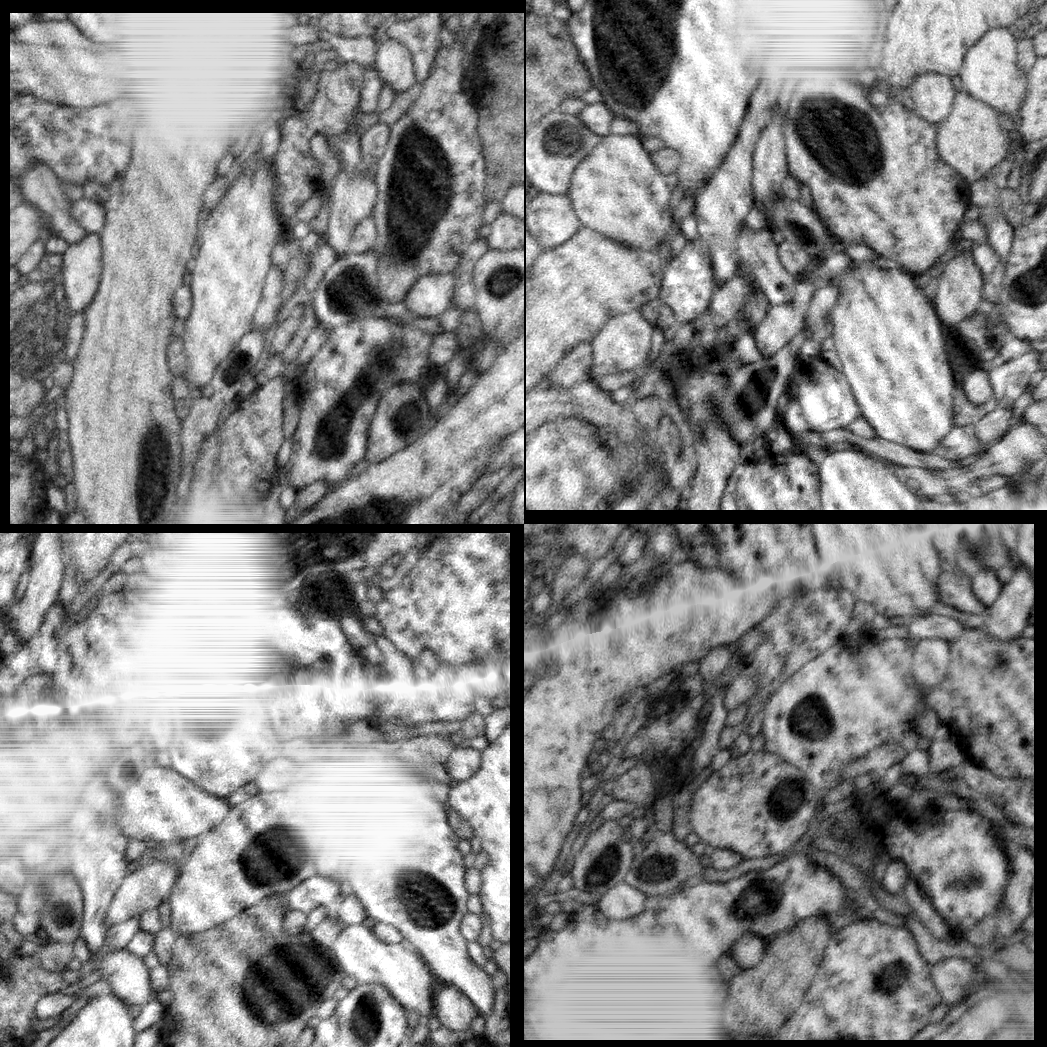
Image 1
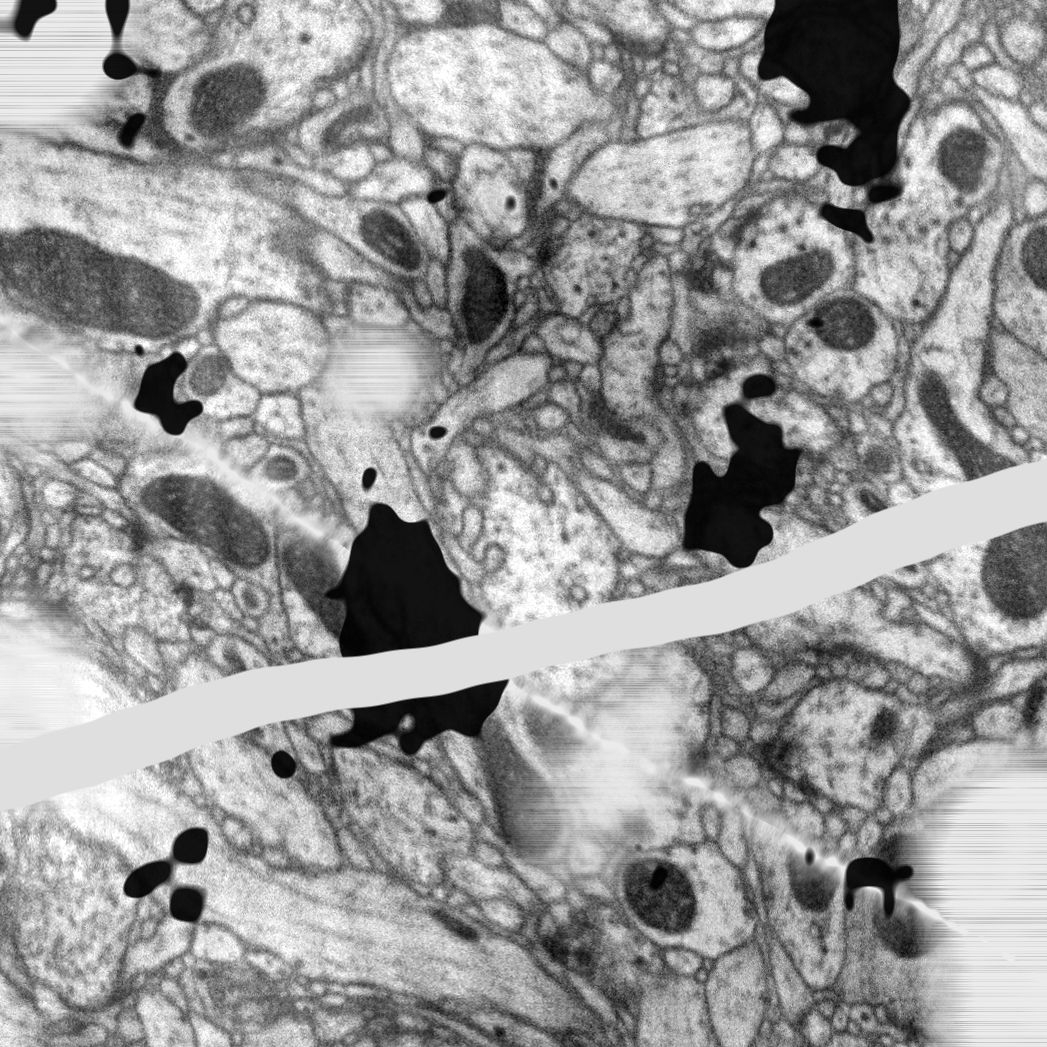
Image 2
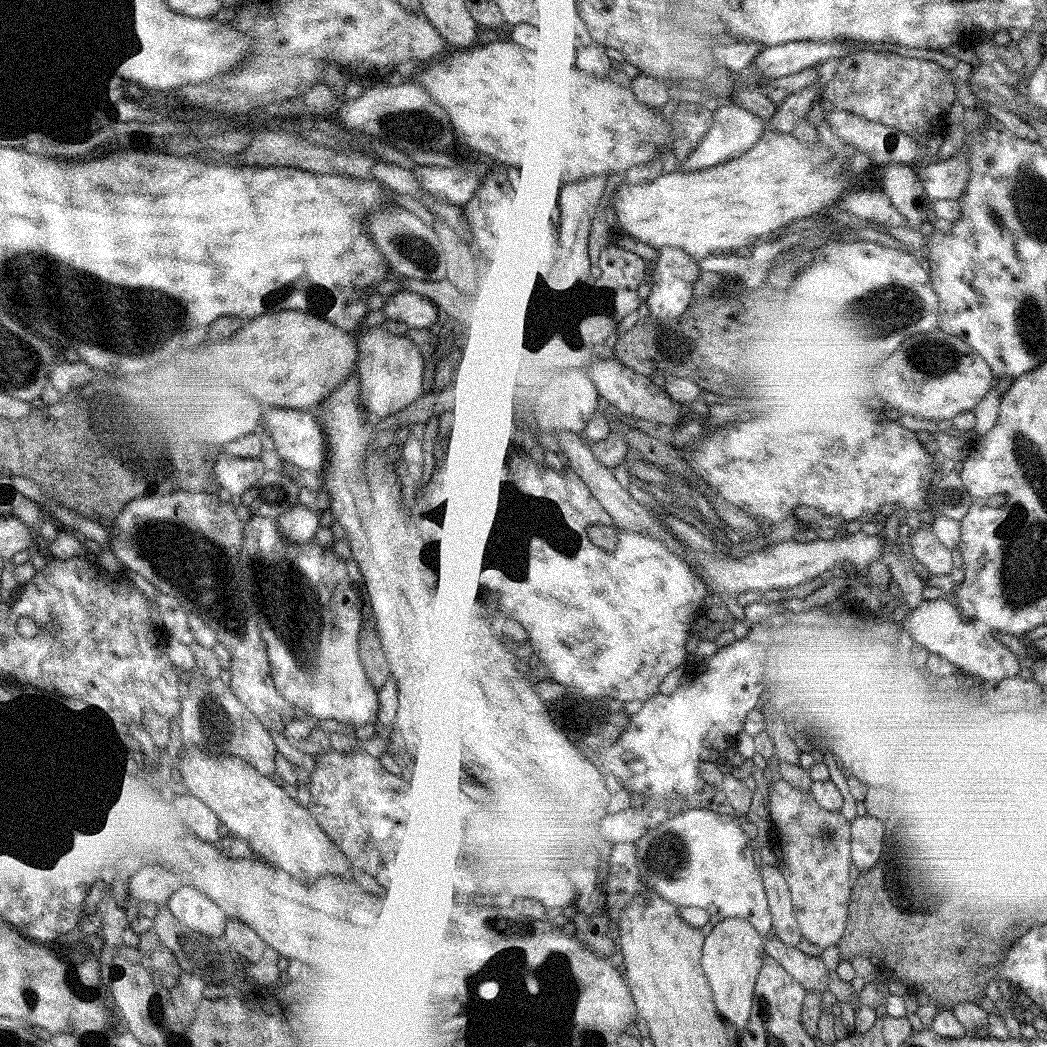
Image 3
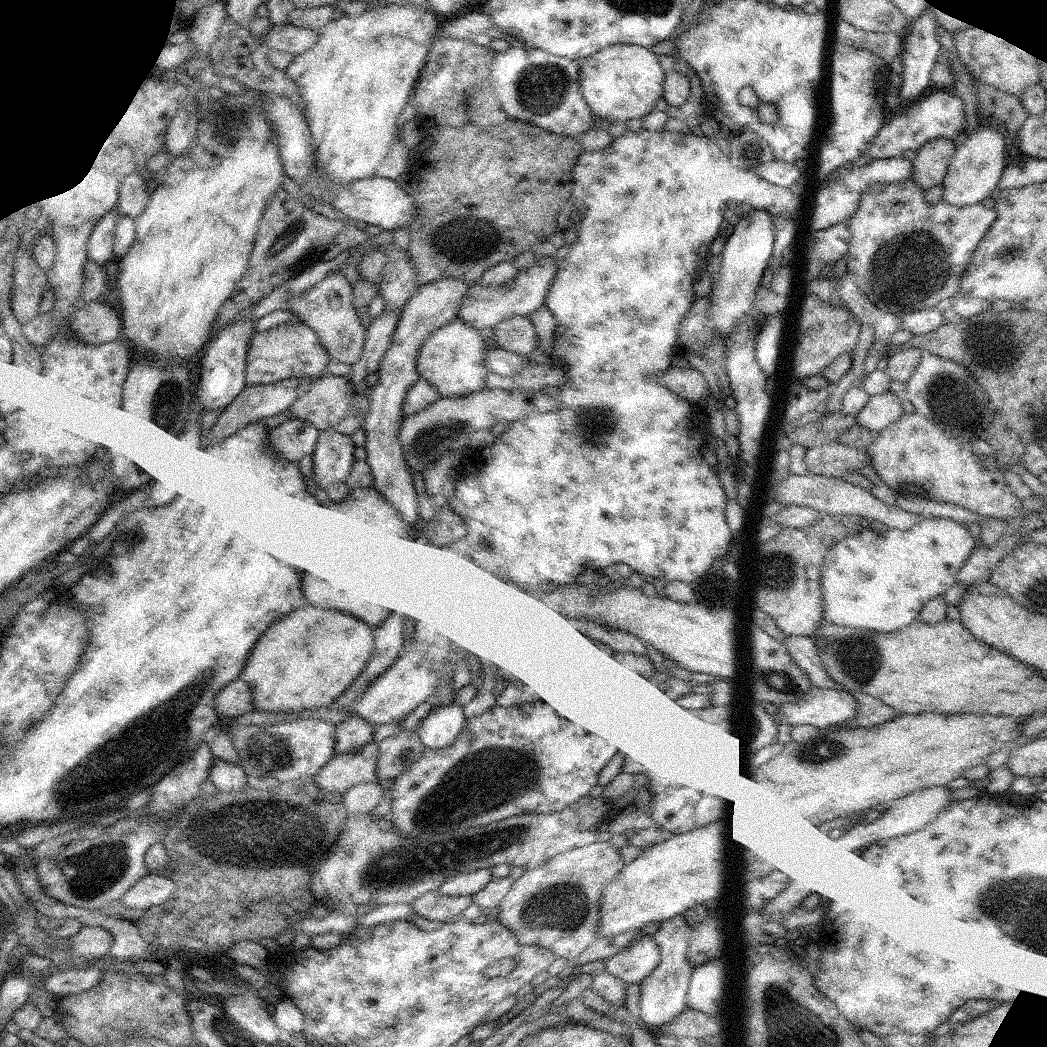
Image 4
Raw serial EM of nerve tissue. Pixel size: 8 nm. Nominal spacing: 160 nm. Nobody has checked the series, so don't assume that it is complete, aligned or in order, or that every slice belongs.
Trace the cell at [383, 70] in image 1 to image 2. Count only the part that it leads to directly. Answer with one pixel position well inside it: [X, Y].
[60, 494]

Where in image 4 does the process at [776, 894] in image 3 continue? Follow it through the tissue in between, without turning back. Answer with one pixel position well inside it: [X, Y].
[831, 496]

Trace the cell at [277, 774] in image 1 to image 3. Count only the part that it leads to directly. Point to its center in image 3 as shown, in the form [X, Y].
[740, 796]

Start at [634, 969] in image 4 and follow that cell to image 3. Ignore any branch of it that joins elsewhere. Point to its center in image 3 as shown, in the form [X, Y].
[199, 818]

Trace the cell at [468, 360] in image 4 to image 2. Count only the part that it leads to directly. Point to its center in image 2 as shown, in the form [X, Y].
[512, 381]

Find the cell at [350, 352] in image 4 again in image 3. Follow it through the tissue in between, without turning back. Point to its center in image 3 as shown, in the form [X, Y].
[577, 203]

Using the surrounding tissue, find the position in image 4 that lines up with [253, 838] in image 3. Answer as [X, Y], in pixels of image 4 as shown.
[670, 901]

